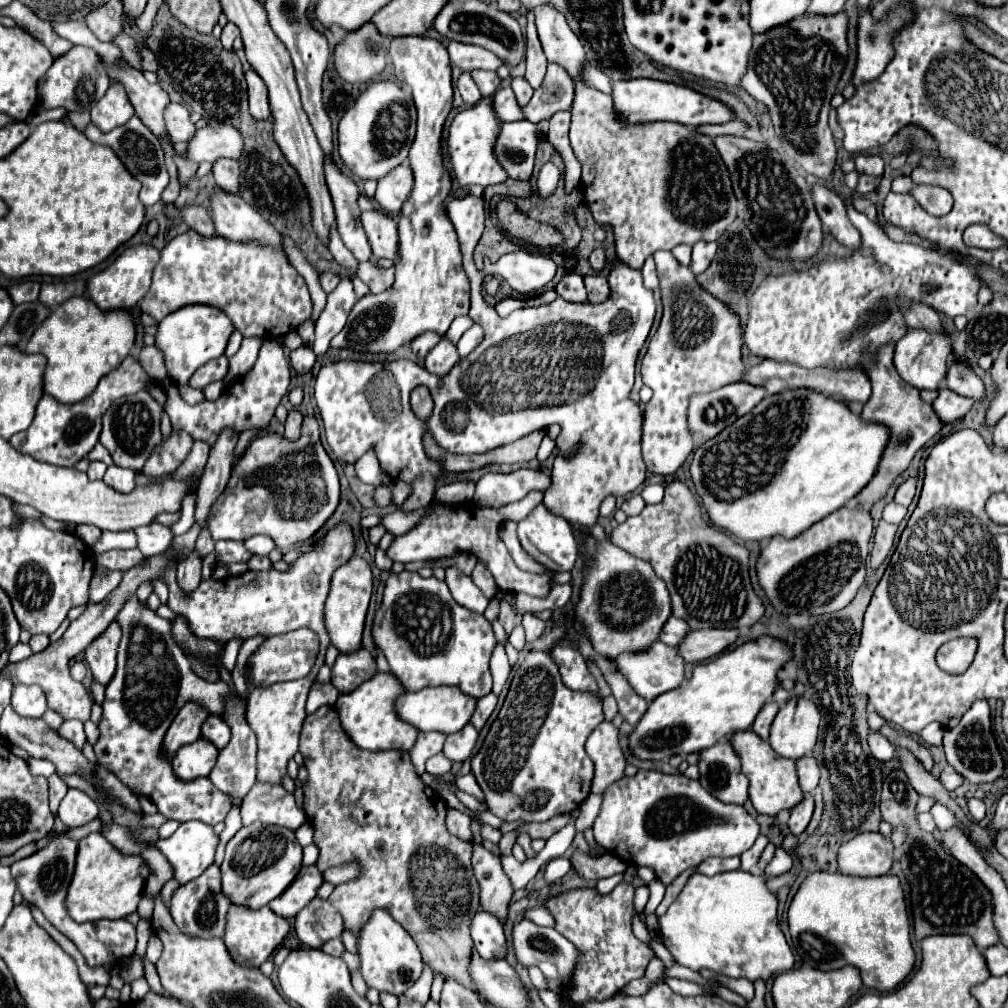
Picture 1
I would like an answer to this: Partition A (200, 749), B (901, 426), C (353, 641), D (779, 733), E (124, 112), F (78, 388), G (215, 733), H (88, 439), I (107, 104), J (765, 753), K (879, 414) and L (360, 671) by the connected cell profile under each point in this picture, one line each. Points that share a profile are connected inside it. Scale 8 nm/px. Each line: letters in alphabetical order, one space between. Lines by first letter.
A
B K
C
D
E I
F
G
H
J
L

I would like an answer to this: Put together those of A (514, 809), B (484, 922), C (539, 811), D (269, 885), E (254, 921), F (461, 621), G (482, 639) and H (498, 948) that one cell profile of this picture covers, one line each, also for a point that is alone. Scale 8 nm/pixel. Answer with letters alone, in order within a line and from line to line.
A C
B H
D
E
F G

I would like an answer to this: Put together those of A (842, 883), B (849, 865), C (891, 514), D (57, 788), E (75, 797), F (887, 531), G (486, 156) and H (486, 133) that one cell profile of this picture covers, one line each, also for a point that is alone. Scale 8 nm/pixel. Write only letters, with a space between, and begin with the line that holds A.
A
B
C
D
E
F
G H

